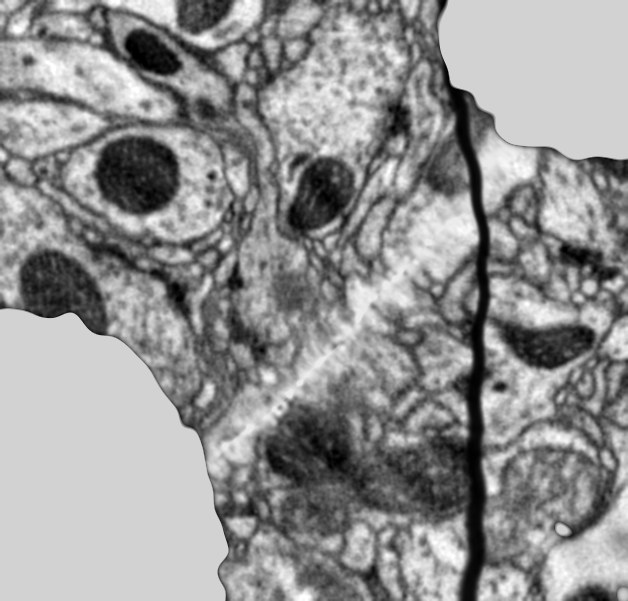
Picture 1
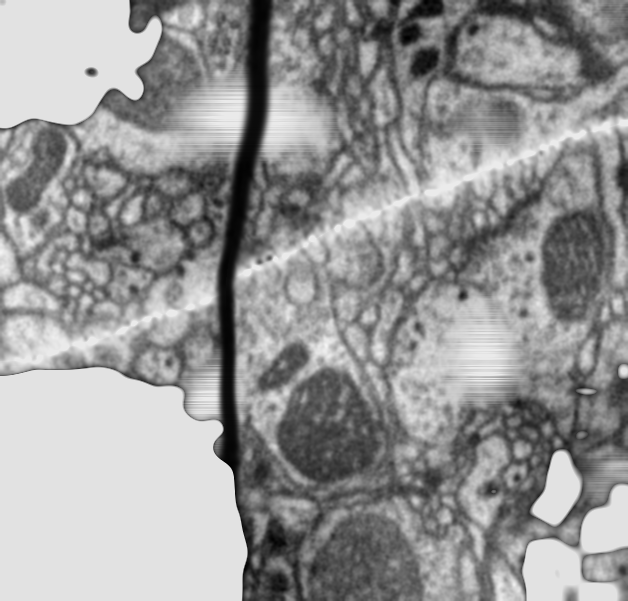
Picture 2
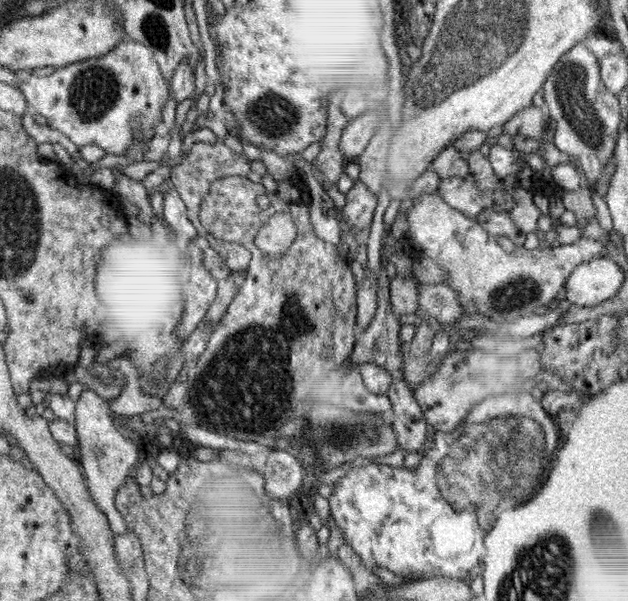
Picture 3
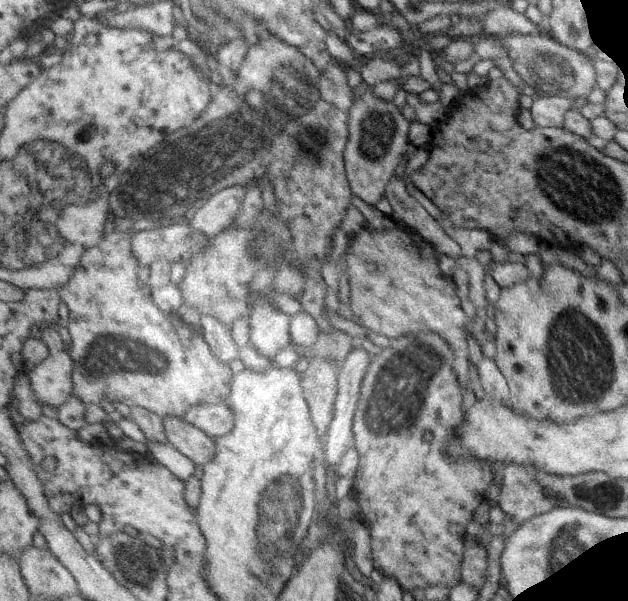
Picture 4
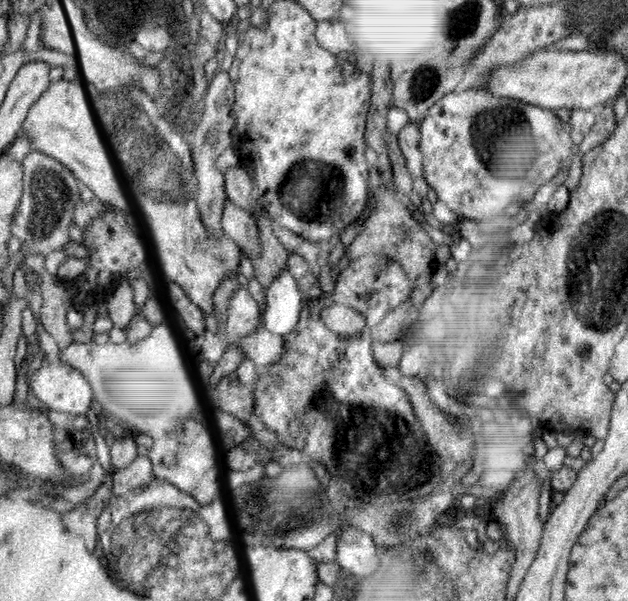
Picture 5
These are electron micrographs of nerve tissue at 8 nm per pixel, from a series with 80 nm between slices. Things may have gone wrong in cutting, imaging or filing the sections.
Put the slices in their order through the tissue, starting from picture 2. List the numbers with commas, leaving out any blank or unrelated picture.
2, 3, 5, 1, 4

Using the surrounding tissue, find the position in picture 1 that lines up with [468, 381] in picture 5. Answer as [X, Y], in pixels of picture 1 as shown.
[208, 396]

